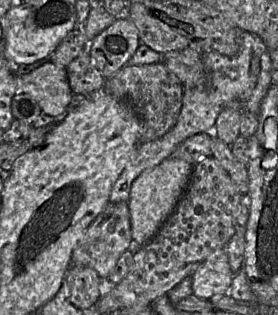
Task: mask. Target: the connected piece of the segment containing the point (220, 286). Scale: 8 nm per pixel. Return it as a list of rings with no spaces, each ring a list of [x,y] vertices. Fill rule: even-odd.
[[[223,249],[203,261],[192,274],[192,294],[202,299],[225,295],[233,276],[227,252]]]

